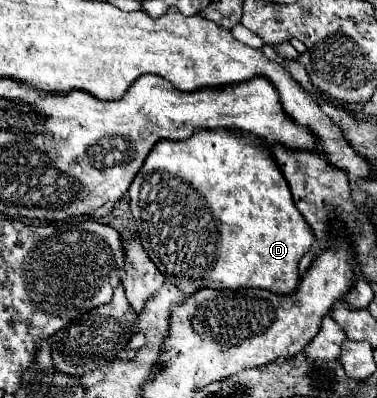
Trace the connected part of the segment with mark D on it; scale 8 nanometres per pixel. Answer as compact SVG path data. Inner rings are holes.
M212 129L196 131L184 141L160 139L134 177L128 195L142 247L158 271L186 295L204 287L258 287L274 293L296 291L298 263L310 251L314 233L296 209L288 181L276 159L256 135L240 129Z

